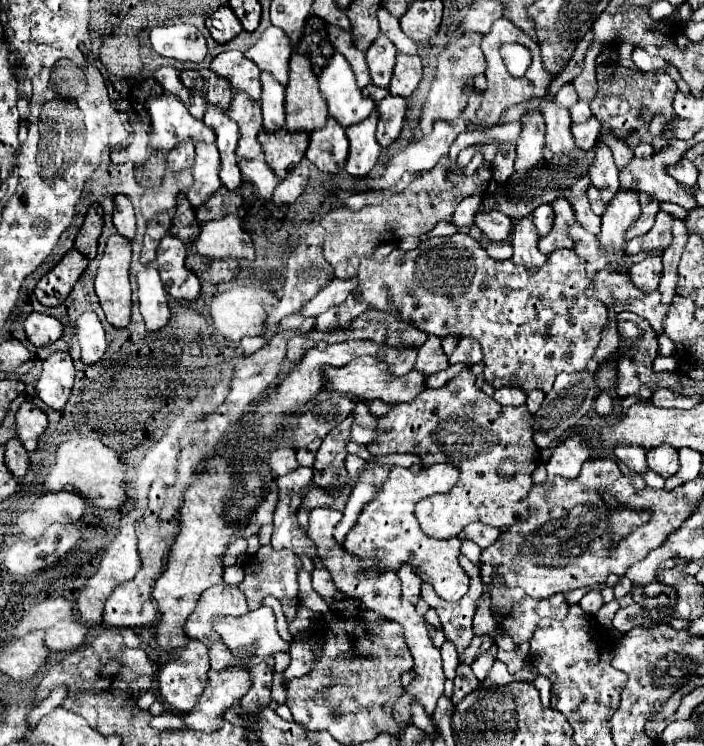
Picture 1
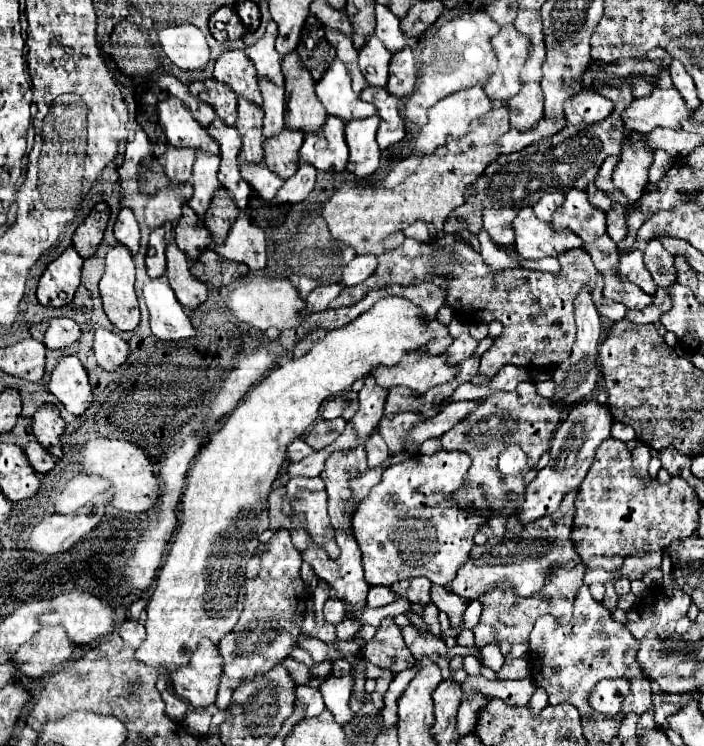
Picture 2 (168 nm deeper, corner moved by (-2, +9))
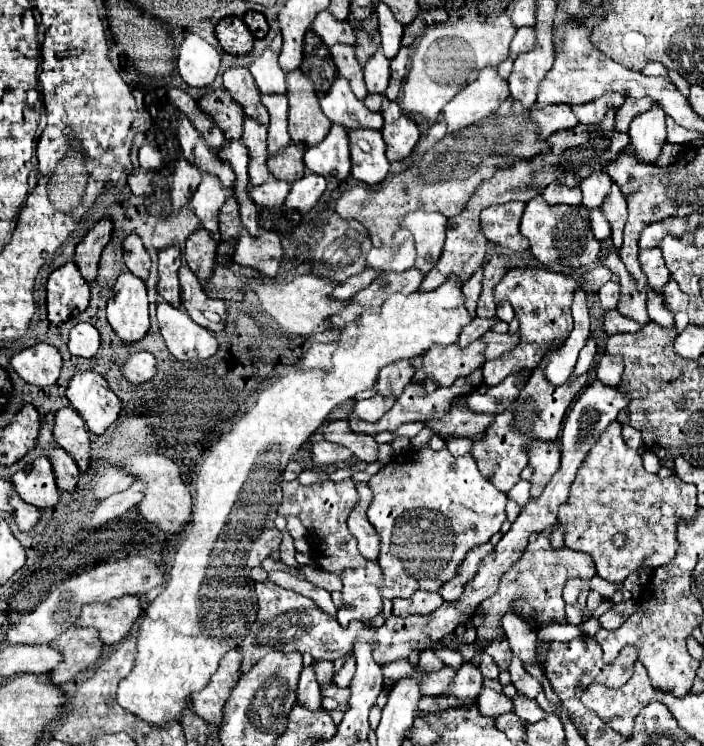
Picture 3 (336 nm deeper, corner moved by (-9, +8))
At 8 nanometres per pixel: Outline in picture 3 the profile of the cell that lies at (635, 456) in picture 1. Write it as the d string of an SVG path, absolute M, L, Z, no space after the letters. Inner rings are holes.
M624 424L624 426L622 426L622 436L624 436L624 442L626 442L628 446L632 446L634 450L642 446L642 436L640 436L640 432L638 432L636 428Z

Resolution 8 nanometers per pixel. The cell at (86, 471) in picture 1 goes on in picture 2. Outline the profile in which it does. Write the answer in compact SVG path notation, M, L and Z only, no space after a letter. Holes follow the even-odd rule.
M93 437L81 447L81 469L83 473L95 473L111 481L113 485L113 497L111 505L129 513L145 513L149 511L157 499L159 499L159 481L155 473L153 459L141 449L139 445L133 445L129 441L115 441L105 437Z

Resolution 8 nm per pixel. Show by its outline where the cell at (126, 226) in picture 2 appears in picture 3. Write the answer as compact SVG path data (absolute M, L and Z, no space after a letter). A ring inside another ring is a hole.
M130 234L124 242L122 242L122 248L124 248L124 262L126 262L126 268L136 274L138 278L146 280L148 278L148 270L150 270L150 256L140 240L138 234Z

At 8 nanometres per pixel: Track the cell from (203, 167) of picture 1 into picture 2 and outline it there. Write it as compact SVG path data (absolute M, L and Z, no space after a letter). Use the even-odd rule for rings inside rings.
M197 153L195 157L195 167L193 167L193 197L189 199L189 207L203 217L213 193L221 187L219 179L217 179L217 171L219 171L219 155L211 155L211 153Z

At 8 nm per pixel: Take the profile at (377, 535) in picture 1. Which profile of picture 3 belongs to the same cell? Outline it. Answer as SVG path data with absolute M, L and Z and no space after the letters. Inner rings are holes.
M410 448L398 456L392 458L390 464L386 464L384 470L380 470L376 476L370 478L370 488L374 492L374 498L372 498L372 504L368 508L368 520L370 524L374 526L376 534L380 536L380 558L378 558L378 566L382 568L382 580L384 584L380 586L380 594L386 596L386 598L410 598L414 594L414 590L440 590L442 584L446 584L448 580L454 578L458 566L462 564L464 556L478 544L484 544L484 542L490 542L490 538L500 532L502 524L506 522L506 512L504 512L504 506L506 506L506 494L500 492L498 488L494 488L480 472L478 472L478 466L474 462L474 458L470 454L466 456L460 456L460 458L454 458L446 448L442 450L430 450L430 448L422 448L422 450L416 450L416 448Z

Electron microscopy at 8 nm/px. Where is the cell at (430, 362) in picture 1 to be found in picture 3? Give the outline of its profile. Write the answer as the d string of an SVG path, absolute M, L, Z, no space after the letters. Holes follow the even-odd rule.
M486 332L480 340L486 344L486 350L484 350L486 360L494 360L494 358L498 358L500 354L512 350L512 348L518 344L518 332L516 332L516 334Z

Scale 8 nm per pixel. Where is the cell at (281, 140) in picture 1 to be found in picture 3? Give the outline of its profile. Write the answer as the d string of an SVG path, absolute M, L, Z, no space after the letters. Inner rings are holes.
M288 144L282 152L268 158L268 170L278 178L286 182L296 182L304 176L304 150L302 144Z

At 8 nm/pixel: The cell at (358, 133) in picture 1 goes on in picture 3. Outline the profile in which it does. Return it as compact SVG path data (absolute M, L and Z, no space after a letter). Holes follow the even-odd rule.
M358 128L350 130L352 152L352 176L364 184L378 184L386 178L390 162L384 156L386 144L380 130Z

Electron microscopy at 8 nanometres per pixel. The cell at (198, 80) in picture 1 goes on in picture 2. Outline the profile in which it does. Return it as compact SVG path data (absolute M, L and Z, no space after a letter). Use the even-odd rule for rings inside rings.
M205 79L205 81L191 83L189 91L197 99L201 99L203 103L211 105L213 111L217 113L217 117L225 125L235 125L235 119L237 119L237 95L231 89L227 89L227 85L215 81L215 79Z

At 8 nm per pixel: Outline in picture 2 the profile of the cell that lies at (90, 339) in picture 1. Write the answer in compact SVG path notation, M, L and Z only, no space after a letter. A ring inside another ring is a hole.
M97 329L93 349L95 349L97 363L105 371L119 369L131 355L131 349L129 349L127 341L123 341L119 335L115 335L115 333L107 331L107 329Z

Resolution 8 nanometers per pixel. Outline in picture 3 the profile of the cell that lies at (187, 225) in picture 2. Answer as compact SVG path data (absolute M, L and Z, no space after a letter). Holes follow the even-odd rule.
M198 228L184 244L184 258L190 270L204 282L212 276L216 264L216 246L218 242L206 234L206 230Z

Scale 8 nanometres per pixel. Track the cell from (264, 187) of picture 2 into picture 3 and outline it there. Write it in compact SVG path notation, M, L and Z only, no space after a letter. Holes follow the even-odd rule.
M270 176L262 186L250 186L248 194L250 198L258 204L258 206L266 206L266 208L276 208L284 204L284 198L290 190L290 184L284 180L278 180L274 176Z

